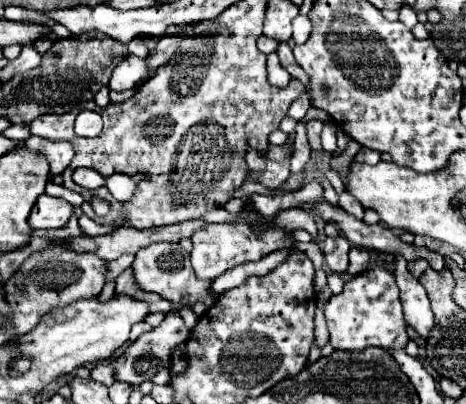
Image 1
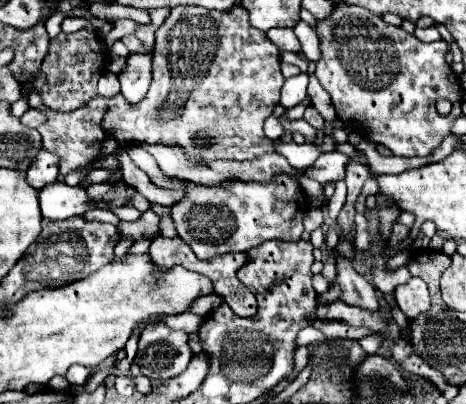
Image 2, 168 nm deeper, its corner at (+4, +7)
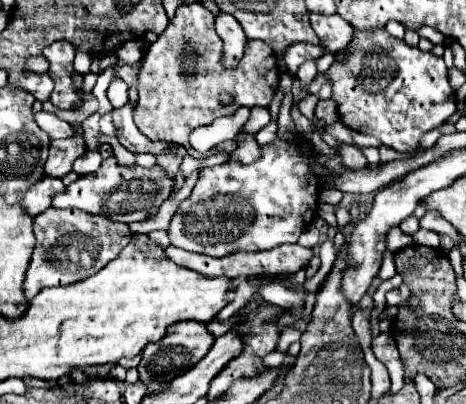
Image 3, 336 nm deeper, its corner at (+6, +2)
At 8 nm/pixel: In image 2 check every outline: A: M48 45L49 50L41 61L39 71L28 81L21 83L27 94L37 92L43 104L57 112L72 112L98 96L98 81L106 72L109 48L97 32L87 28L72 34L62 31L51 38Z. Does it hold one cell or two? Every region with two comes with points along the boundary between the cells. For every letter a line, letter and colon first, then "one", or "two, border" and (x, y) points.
A: one

